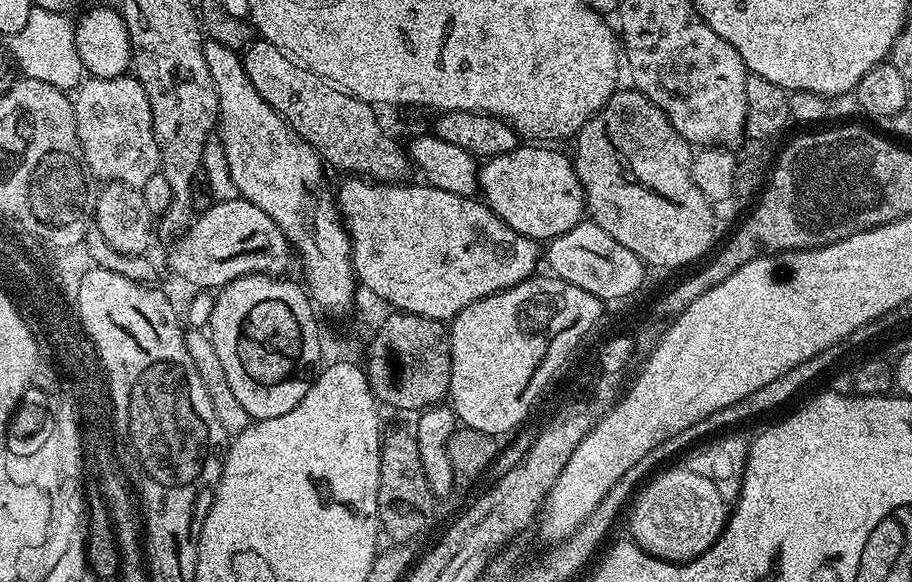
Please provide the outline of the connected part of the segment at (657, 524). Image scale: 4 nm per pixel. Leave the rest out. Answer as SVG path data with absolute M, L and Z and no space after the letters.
M687 466L666 470L649 482L641 487L632 504L634 508L630 516L629 533L632 542L656 559L670 560L672 563L688 563L712 548L727 527L728 517L728 503L722 498L715 483L692 472Z

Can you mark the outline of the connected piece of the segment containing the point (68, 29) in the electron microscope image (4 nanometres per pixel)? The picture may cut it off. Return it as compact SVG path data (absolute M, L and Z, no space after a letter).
M33 5L26 25L10 38L11 55L18 68L25 68L23 75L27 79L50 82L55 88L64 91L75 89L81 83L84 71L77 50L75 23L68 19L65 13Z

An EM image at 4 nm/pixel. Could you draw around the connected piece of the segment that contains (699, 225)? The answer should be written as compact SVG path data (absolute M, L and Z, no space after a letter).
M635 90L627 91L613 92L604 107L591 116L574 137L574 163L584 191L587 215L598 226L602 226L602 230L606 230L610 238L622 242L626 250L634 250L634 254L638 254L645 265L684 268L695 260L703 261L713 251L716 216L712 213L713 201L708 200L706 194L698 190L698 186L694 186L693 145L682 138L682 134L678 134L674 126L670 126L664 111L650 102L650 98Z

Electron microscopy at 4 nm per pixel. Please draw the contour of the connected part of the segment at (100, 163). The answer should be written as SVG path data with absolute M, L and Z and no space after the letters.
M135 75L88 78L74 96L76 129L88 171L104 182L128 184L143 189L147 180L162 168L156 129L150 114L150 98Z

